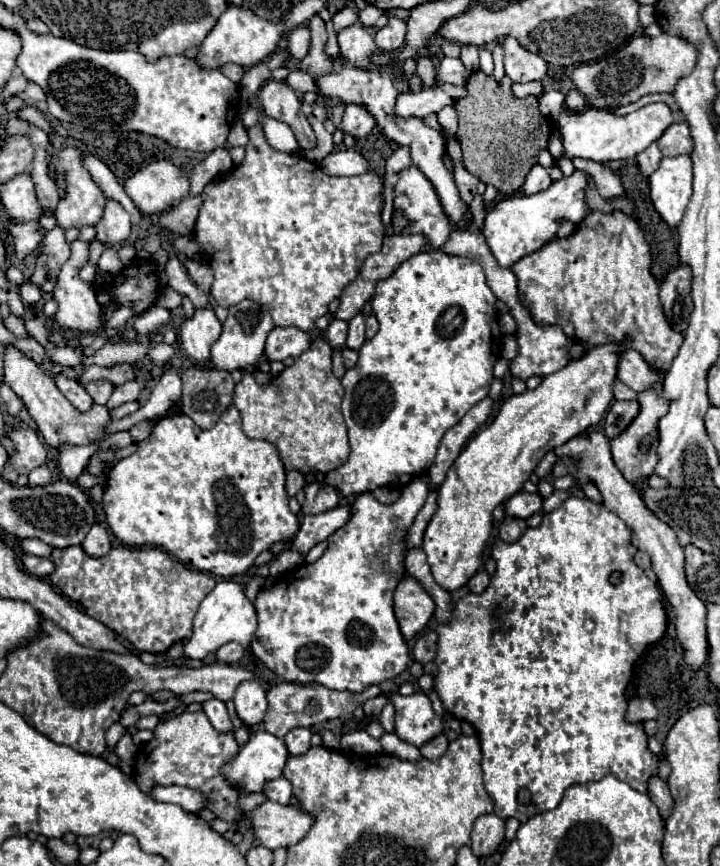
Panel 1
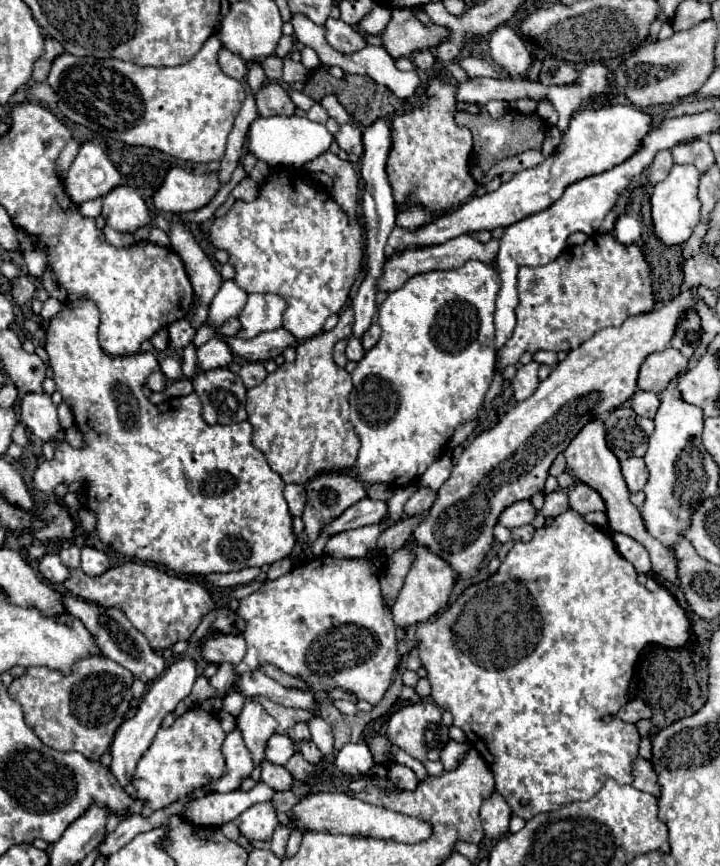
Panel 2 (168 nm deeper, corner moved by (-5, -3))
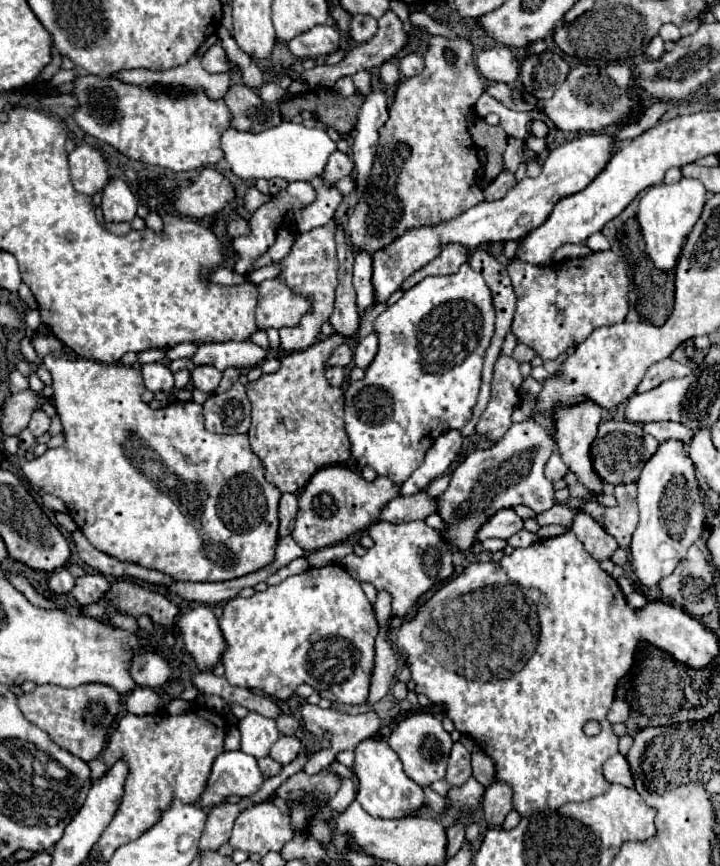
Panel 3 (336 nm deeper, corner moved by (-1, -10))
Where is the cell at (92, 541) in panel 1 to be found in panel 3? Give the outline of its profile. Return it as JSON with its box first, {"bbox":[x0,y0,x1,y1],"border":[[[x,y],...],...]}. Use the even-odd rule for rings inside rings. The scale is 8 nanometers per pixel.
{"bbox":[71,573,109,605],"border":[[[89,573],[85,577],[79,577],[71,595],[77,603],[81,605],[89,605],[89,603],[97,603],[101,599],[105,599],[105,595],[109,593],[109,583],[101,573]]]}

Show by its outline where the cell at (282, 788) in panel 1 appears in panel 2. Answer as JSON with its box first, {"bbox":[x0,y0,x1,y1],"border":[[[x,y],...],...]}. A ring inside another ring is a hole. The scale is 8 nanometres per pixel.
{"bbox":[261,760,293,792],"border":[[[263,760],[261,770],[263,770],[261,780],[275,792],[285,792],[285,790],[293,788],[293,776],[283,766],[275,766],[275,764],[269,764],[267,760]]]}

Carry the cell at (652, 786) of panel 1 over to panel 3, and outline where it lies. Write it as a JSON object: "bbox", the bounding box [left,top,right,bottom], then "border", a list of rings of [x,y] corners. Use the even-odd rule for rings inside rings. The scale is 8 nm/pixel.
{"bbox":[603,753,633,787],"border":[[[615,753],[613,757],[609,757],[609,761],[605,761],[603,777],[609,783],[619,783],[623,787],[633,787],[633,777],[631,777],[631,771],[629,771],[629,763],[621,753]]]}

